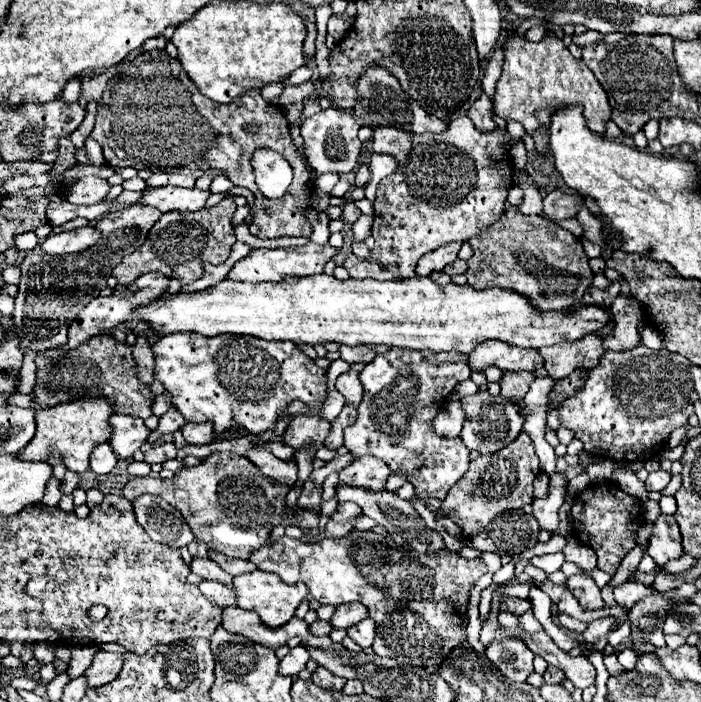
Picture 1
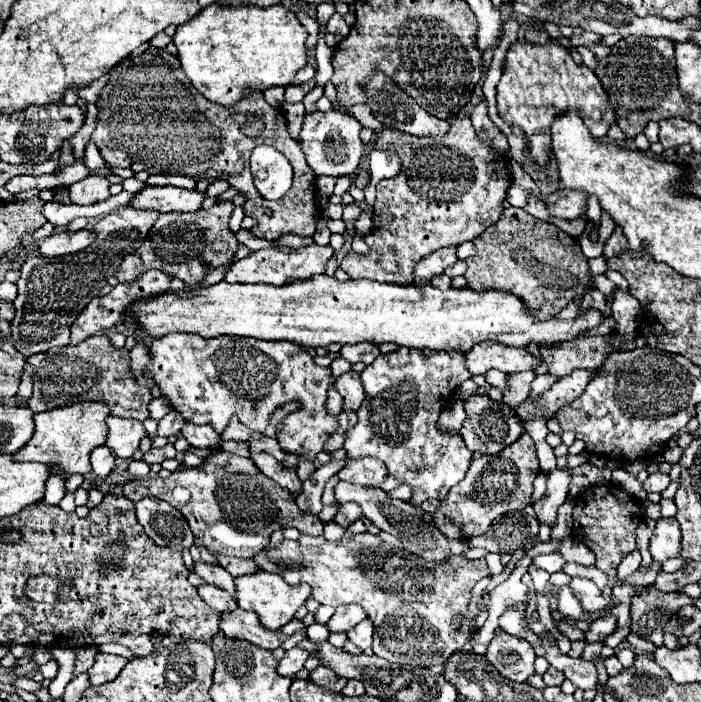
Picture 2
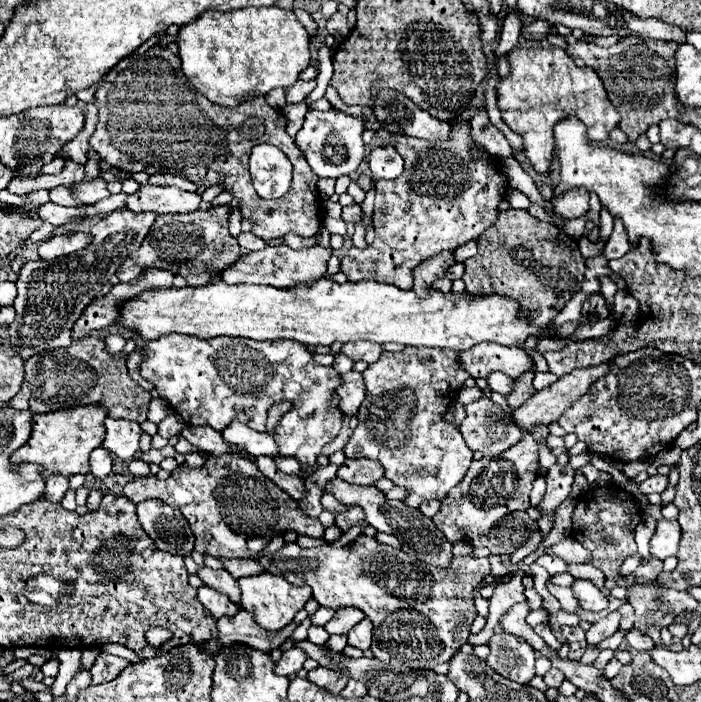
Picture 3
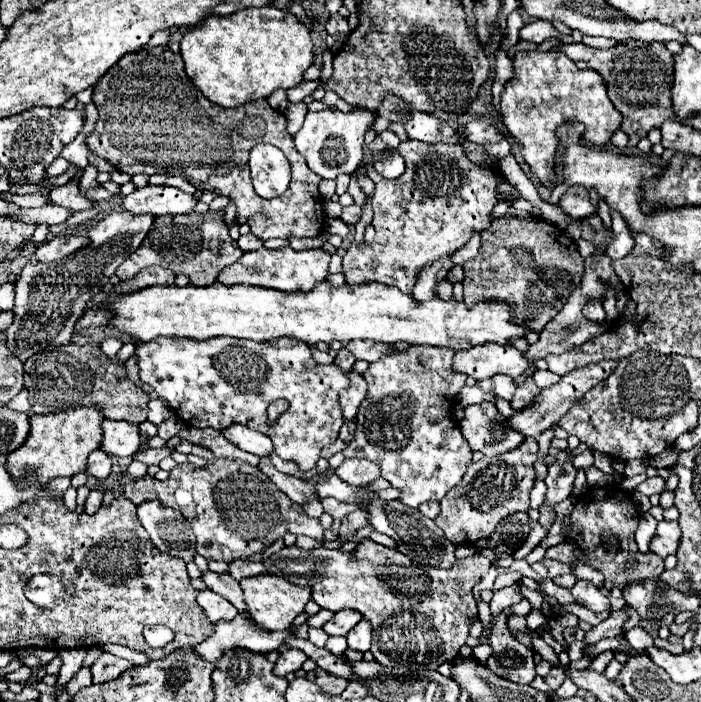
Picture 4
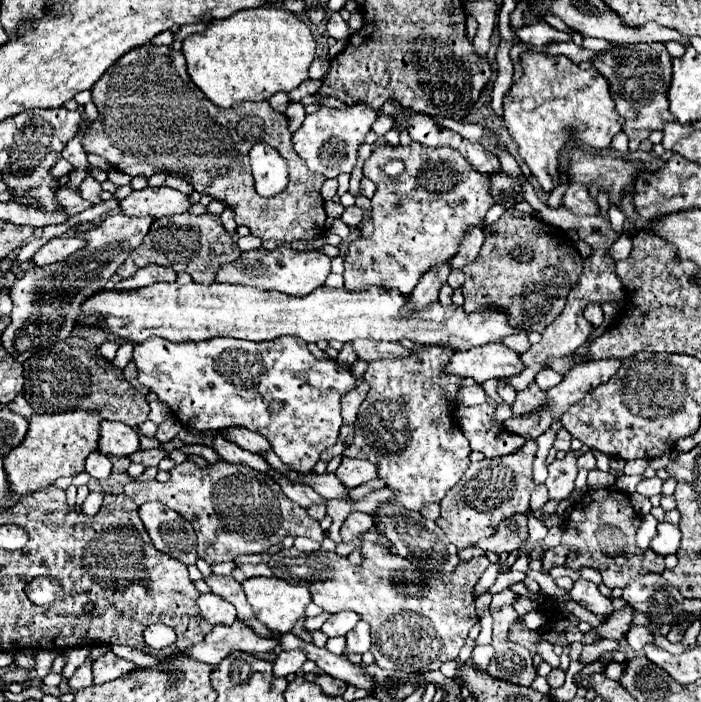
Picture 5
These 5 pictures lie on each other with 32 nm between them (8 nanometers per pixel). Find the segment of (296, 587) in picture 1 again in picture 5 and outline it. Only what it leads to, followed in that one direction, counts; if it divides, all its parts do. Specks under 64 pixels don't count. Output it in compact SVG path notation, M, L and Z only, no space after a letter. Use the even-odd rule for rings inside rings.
M270 576L270 578L248 578L242 582L242 588L246 592L246 600L254 610L254 616L272 632L290 632L294 622L304 616L304 608L310 602L310 590L306 586L298 586L298 584L288 584L282 578Z

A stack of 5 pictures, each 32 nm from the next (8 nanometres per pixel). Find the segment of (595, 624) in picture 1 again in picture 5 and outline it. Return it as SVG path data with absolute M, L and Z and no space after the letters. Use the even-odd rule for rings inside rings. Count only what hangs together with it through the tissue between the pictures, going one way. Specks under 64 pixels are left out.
M624 606L622 610L616 610L612 616L608 616L600 626L596 626L594 630L586 632L582 642L584 644L592 644L596 642L598 638L614 638L614 640L624 640L626 638L626 632L630 630L630 622L632 622L632 614L634 614L634 608L628 608Z

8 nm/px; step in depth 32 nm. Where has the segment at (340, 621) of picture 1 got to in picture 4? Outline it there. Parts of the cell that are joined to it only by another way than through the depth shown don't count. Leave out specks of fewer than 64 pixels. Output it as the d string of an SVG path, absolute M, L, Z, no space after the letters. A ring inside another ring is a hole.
M346 608L346 610L336 612L336 614L322 626L322 630L324 630L326 634L330 634L330 636L346 636L360 620L362 620L360 612Z

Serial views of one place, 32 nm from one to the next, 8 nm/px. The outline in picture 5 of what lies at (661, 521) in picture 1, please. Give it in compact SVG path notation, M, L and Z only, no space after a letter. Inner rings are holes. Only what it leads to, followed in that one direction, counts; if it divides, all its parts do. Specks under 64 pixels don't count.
M660 522L658 532L650 542L650 548L660 556L668 556L668 554L674 554L678 546L680 546L680 528L676 524Z

